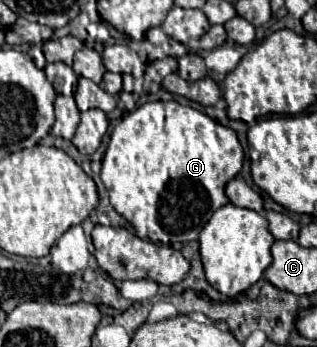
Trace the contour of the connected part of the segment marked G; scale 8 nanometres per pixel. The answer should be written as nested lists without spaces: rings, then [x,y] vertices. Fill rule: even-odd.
[[[155,101],[127,113],[121,123],[115,125],[103,157],[101,181],[109,191],[111,205],[133,225],[137,237],[175,245],[197,239],[205,221],[209,221],[221,205],[229,203],[225,185],[241,171],[241,165],[243,149],[233,129],[177,101]]]

